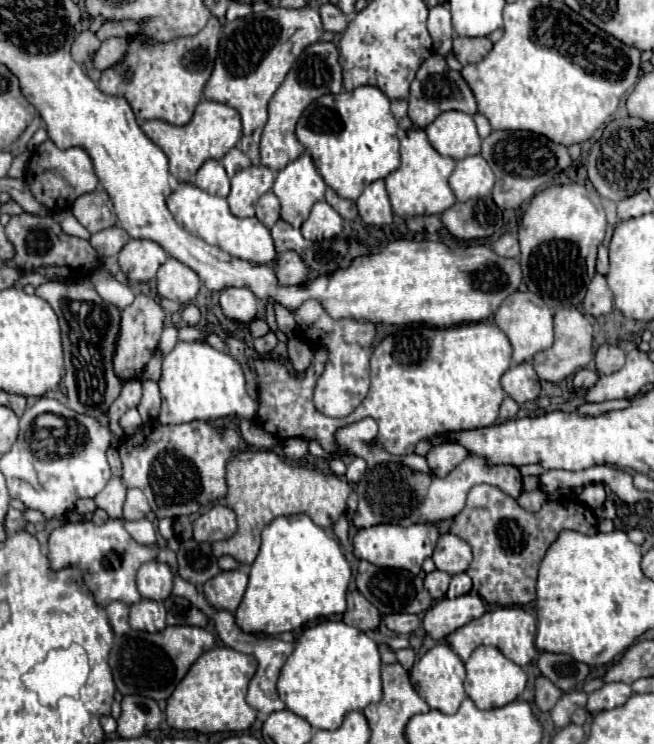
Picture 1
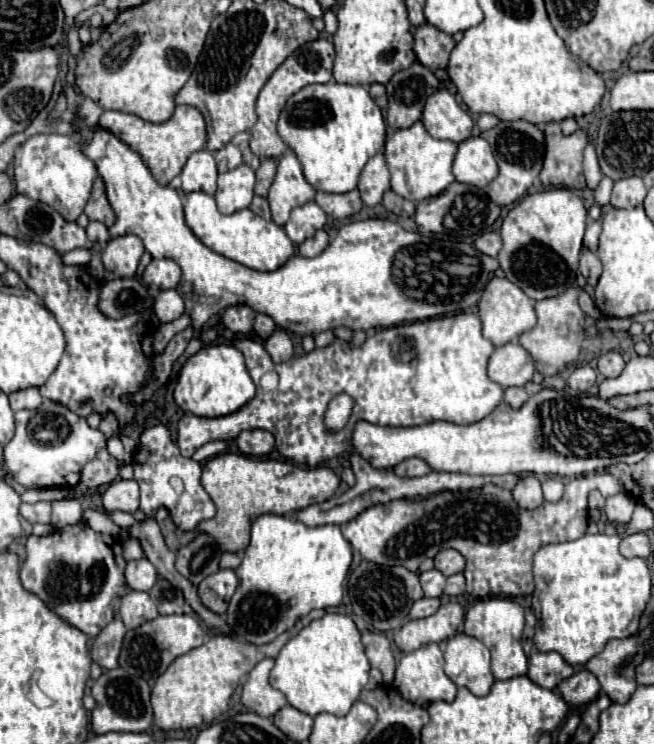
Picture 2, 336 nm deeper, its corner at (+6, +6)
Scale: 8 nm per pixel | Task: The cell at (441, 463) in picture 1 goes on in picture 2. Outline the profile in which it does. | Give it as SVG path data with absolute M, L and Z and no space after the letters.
M406 458L394 466L396 476L424 476L430 472L428 464L420 458Z

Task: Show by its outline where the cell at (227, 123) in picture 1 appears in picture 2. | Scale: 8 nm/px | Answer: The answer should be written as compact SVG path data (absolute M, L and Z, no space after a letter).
M176 106L172 118L162 124L152 124L126 112L104 110L98 118L98 126L112 132L118 140L128 144L134 152L138 152L152 176L156 178L156 182L162 186L166 186L174 176L180 174L192 152L202 150L206 144L206 122L194 106Z

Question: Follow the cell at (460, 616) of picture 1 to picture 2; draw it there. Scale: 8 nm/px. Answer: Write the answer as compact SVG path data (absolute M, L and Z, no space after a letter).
M448 602L438 608L436 614L420 620L408 620L396 634L394 644L402 652L418 650L424 644L448 640L456 634L456 628L464 622L464 608L458 602Z

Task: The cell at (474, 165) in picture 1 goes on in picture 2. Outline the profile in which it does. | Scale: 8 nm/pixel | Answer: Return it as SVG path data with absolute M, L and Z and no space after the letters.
M472 136L458 144L458 154L452 166L454 178L464 184L484 188L498 176L498 164L488 140Z

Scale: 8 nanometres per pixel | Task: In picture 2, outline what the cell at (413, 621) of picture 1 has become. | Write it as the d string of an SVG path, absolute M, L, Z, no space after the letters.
M422 598L422 600L414 602L414 606L412 606L412 610L410 610L408 620L432 616L432 614L440 608L440 604L442 604L442 600L440 600L440 598Z

